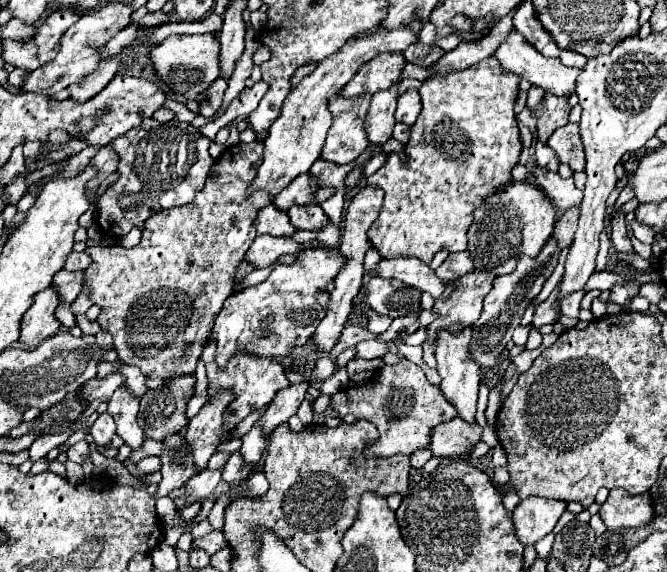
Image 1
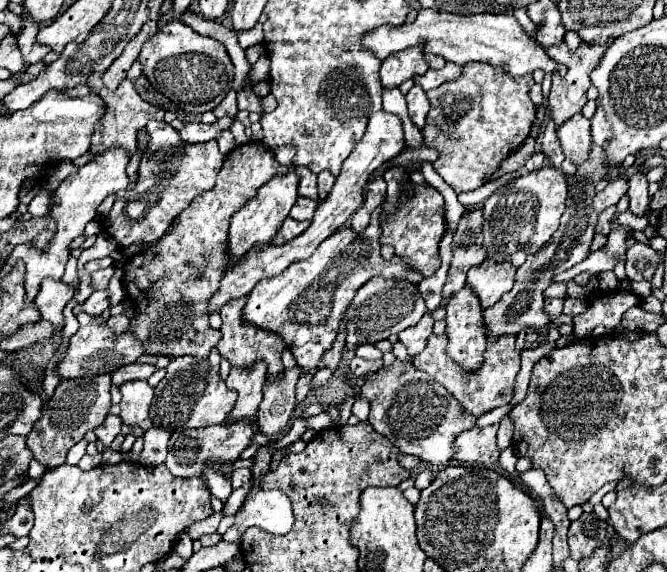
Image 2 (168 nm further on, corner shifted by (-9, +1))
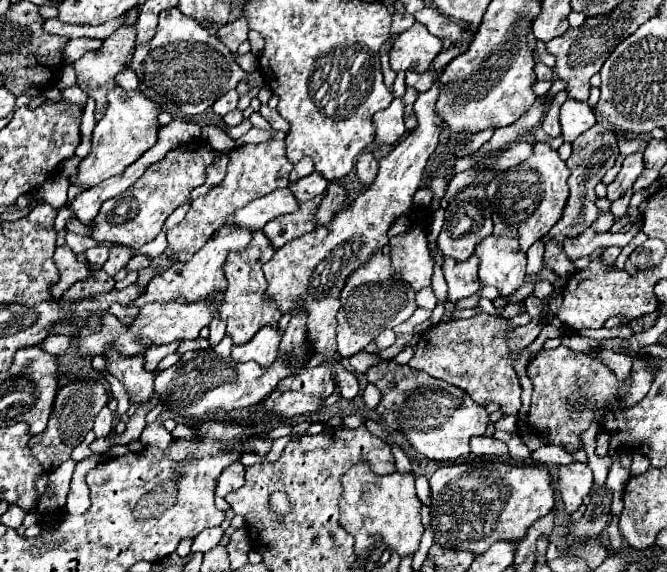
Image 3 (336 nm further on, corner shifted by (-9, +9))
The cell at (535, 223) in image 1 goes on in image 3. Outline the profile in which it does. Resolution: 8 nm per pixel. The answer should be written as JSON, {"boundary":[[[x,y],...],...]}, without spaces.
{"boundary":[[[537,142],[533,146],[533,156],[523,164],[499,172],[487,186],[487,198],[491,204],[493,234],[515,234],[519,238],[521,250],[527,252],[531,244],[547,234],[547,230],[561,218],[563,206],[567,202],[567,178],[569,170],[549,144]]]}

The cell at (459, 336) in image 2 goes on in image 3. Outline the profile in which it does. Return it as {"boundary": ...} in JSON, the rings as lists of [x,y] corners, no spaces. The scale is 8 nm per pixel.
{"boundary":[[[471,256],[465,262],[453,262],[451,258],[445,258],[443,274],[445,274],[447,286],[449,286],[449,292],[447,292],[449,302],[467,298],[481,288],[479,276],[477,276],[477,266],[479,266],[477,256]]]}

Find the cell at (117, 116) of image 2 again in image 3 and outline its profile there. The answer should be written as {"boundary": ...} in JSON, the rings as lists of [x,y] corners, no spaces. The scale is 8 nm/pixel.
{"boundary":[[[121,26],[119,30],[115,30],[101,46],[99,52],[87,52],[85,56],[81,56],[79,60],[73,62],[71,66],[77,74],[77,84],[79,88],[83,88],[85,92],[91,90],[91,96],[97,100],[97,108],[95,108],[95,120],[101,118],[99,114],[99,94],[103,94],[103,112],[107,108],[107,92],[113,90],[117,86],[115,78],[119,72],[125,70],[125,64],[131,60],[131,54],[135,50],[135,26]]]}

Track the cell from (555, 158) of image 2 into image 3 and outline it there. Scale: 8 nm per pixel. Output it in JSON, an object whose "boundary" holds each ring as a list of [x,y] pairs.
{"boundary":[[[563,92],[555,94],[555,98],[551,100],[551,104],[547,106],[547,112],[545,112],[545,116],[543,116],[541,128],[543,128],[545,134],[551,136],[551,138],[561,136],[561,126],[559,126],[559,108],[561,108],[561,104],[563,104],[565,100],[567,100],[567,94],[563,94]]]}

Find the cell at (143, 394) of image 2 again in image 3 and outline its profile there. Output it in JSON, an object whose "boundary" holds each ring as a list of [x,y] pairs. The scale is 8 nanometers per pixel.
{"boundary":[[[107,350],[107,370],[125,386],[131,404],[143,404],[153,398],[155,374],[143,368],[143,358],[121,358],[115,350]]]}

